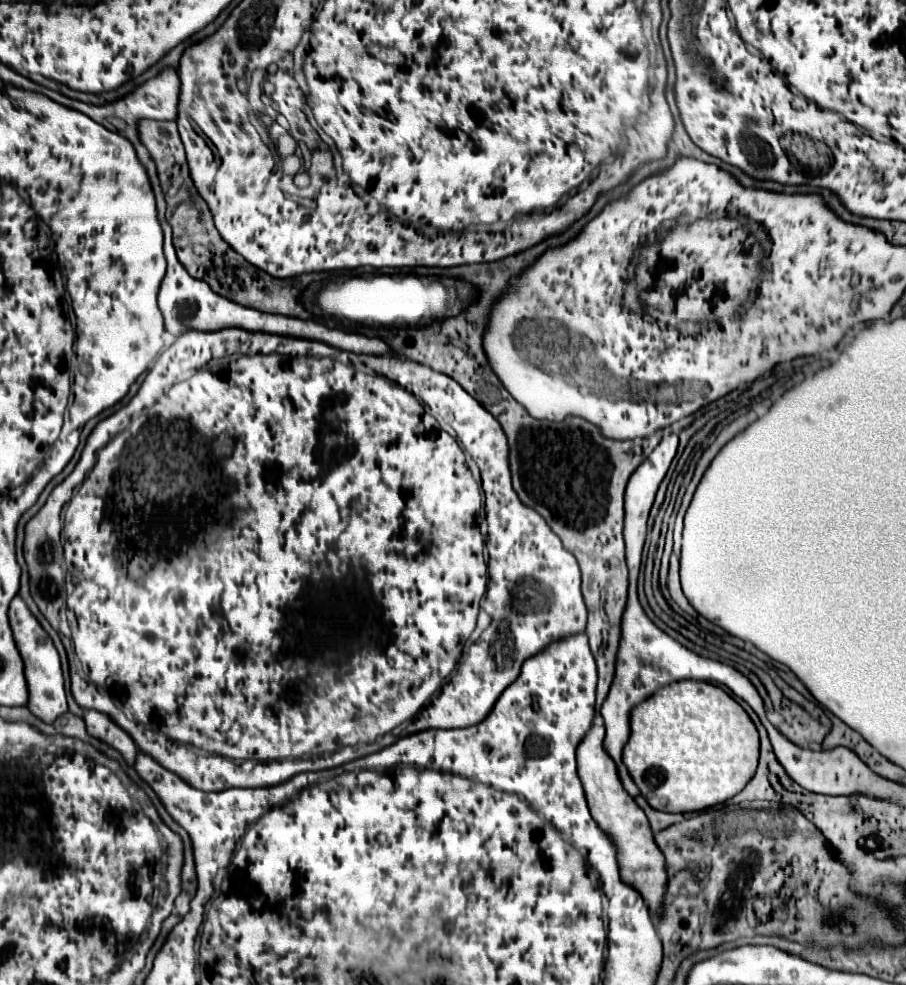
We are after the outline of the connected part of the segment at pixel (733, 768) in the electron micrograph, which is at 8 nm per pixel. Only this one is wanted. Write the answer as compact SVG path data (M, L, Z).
M680 681L656 691L632 711L630 727L632 731L624 747L622 761L628 767L634 783L640 787L642 797L646 797L646 801L658 811L704 811L738 795L756 773L760 751L756 725L724 689L712 683Z

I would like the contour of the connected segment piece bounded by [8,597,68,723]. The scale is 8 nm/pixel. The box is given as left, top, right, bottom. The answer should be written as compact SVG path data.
M20 597L12 599L8 619L10 619L10 629L12 629L14 643L20 651L20 655L22 655L22 661L24 661L24 677L26 677L26 683L28 683L28 703L26 703L26 707L30 709L32 715L42 719L44 723L52 723L62 713L68 711L66 693L64 693L64 677L62 677L58 651L52 645L46 631L40 627L40 623L28 611L26 603Z

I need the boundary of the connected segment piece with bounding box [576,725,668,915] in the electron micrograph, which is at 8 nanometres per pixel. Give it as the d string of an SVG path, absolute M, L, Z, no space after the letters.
M592 725L592 729L584 737L584 741L578 745L578 753L576 753L578 755L578 777L582 781L590 813L592 813L594 821L598 823L598 827L608 837L612 837L612 843L616 845L616 863L620 867L622 881L642 895L642 899L650 907L652 915L656 915L656 913L660 915L664 897L666 897L666 887L668 887L664 853L658 849L658 845L654 841L654 833L650 829L648 817L622 787L616 765L606 755L602 743L604 743L604 727Z

